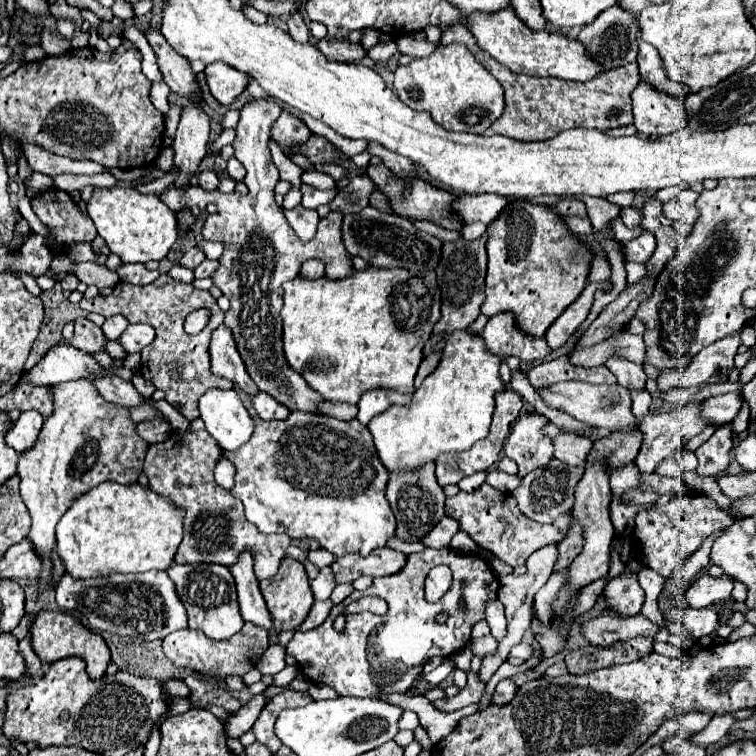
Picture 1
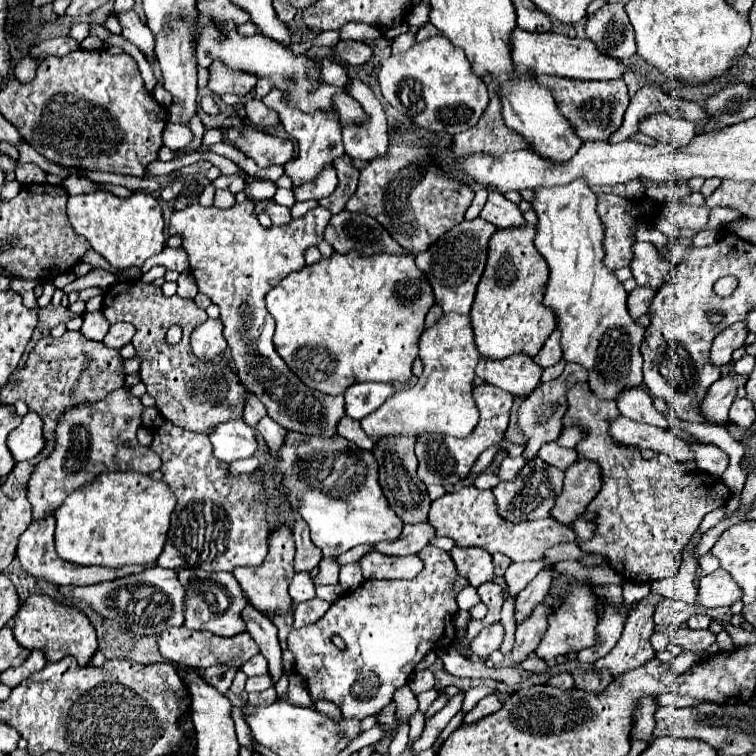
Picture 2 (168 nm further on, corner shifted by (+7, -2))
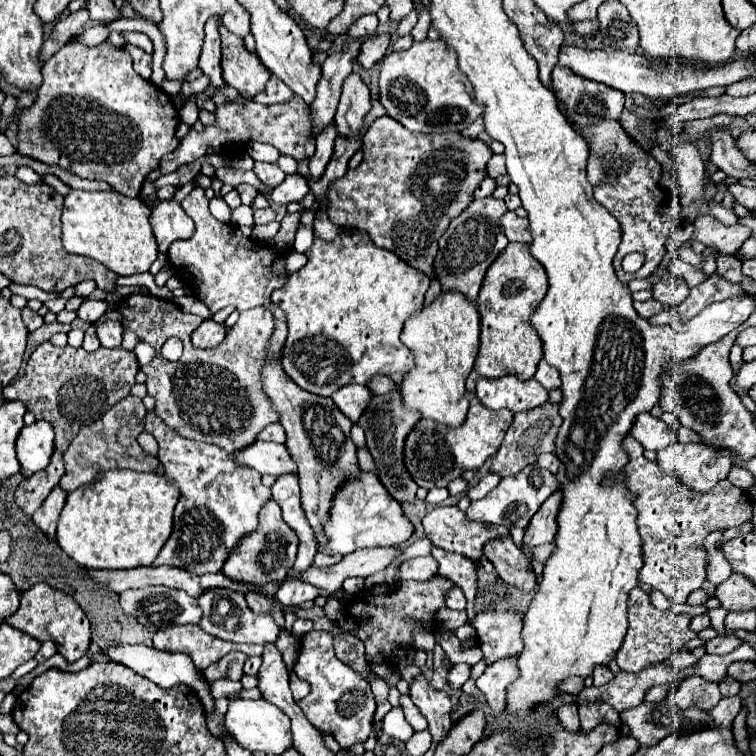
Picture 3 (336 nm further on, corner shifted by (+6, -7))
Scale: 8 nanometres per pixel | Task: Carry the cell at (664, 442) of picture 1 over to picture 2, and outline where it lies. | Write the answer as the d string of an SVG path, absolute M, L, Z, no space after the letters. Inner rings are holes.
M727 374L723 378L719 378L709 394L707 400L703 400L703 416L707 418L707 424L723 424L727 420L727 412L735 400L737 388L743 386L749 380L749 376L741 376L741 374Z

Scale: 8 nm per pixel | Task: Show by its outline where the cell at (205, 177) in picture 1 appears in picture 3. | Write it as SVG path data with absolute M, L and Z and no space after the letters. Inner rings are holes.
M170 199L152 207L152 229L160 251L168 251L168 245L176 239L188 239L194 233L194 221L186 215L180 201Z

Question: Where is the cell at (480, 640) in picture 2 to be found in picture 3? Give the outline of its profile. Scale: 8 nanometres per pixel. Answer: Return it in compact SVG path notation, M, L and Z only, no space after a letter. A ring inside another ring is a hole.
M462 625L462 627L458 627L454 633L456 633L456 637L458 637L462 643L468 643L468 641L476 641L476 643L480 643L476 631L474 631L470 625Z

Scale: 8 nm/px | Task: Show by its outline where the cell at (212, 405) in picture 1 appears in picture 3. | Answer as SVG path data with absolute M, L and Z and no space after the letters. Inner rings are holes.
M254 441L252 445L236 451L232 459L236 459L236 463L240 465L256 469L258 473L270 473L270 475L296 473L296 463L288 455L288 449L280 443Z

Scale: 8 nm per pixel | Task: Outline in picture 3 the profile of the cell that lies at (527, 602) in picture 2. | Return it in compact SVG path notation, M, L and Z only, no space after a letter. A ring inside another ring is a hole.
M482 611L476 615L472 627L480 635L480 649L488 663L494 663L502 657L512 657L522 651L522 623L524 613L520 611Z

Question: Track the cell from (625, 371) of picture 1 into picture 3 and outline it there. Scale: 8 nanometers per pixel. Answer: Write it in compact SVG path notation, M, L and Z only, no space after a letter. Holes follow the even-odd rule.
M640 413L636 417L636 423L632 425L632 437L638 439L644 449L660 451L676 441L676 433L666 427L666 423L652 413Z

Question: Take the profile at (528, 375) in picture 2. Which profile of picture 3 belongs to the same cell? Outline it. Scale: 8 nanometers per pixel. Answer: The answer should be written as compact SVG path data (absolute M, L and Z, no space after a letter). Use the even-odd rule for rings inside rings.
M504 375L498 379L480 377L476 383L476 397L488 409L510 409L514 413L526 411L548 401L548 391L536 379L522 381L518 375Z

